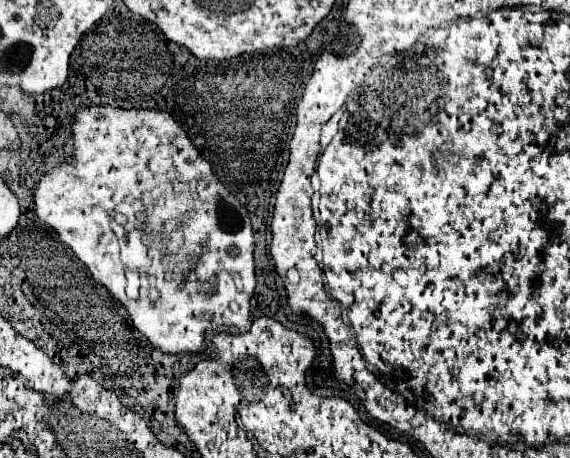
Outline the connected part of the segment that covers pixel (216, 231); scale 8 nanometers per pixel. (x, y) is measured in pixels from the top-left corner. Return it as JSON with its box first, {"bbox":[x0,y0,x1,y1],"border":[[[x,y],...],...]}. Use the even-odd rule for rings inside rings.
{"bbox":[34,107,256,353],"border":[[[84,107],[74,117],[72,133],[74,161],[68,167],[52,169],[36,185],[34,201],[40,221],[58,231],[60,239],[90,269],[94,281],[102,283],[128,309],[134,327],[164,353],[202,351],[204,331],[218,325],[236,325],[242,329],[248,323],[250,299],[256,287],[250,217],[242,203],[212,175],[212,167],[200,157],[186,131],[162,111]],[[122,203],[142,205],[142,211],[136,213],[140,225],[134,231],[132,219],[118,211]],[[130,235],[138,235],[146,249],[146,261],[136,267],[138,271],[128,271],[124,261],[122,243],[128,243]]]}

